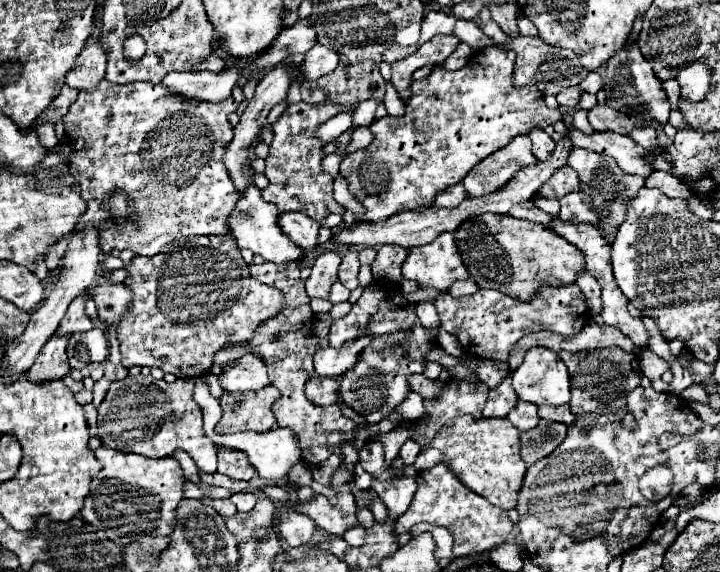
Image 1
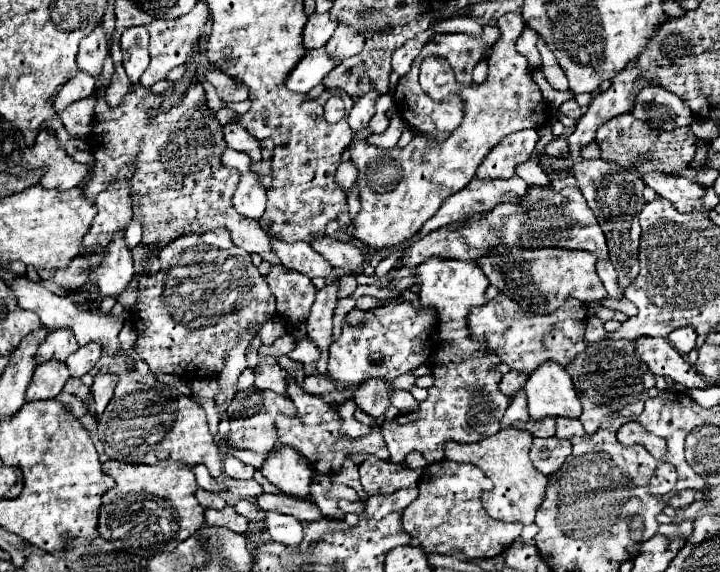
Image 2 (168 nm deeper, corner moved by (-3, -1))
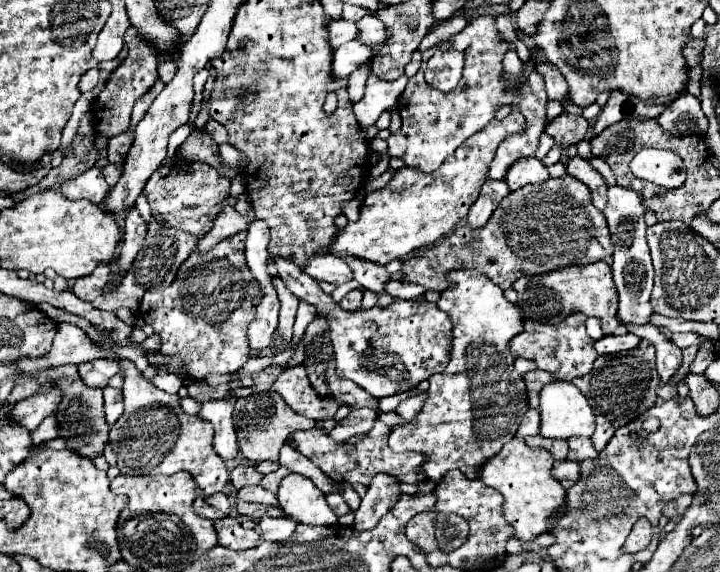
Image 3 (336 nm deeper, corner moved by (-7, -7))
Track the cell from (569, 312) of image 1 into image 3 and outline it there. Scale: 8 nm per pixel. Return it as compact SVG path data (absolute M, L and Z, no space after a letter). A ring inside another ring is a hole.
M573 313L567 319L563 319L559 325L545 325L539 321L525 319L523 321L523 331L515 335L509 341L509 349L513 357L525 357L537 363L539 369L549 371L555 379L571 381L575 377L581 377L591 371L593 361L597 359L593 339L585 331L585 315L583 313Z

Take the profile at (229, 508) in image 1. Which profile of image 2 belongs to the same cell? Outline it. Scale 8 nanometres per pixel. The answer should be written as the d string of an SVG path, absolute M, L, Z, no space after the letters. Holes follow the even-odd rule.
M227 505L227 507L221 509L221 511L217 511L217 509L207 509L207 511L205 511L205 519L207 519L207 525L225 527L225 529L235 531L235 533L247 533L247 531L249 531L249 521L247 521L245 517L237 515L231 505Z

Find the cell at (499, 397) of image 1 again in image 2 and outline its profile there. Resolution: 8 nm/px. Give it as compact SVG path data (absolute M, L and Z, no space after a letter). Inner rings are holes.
M519 391L519 395L515 395L515 397L511 399L511 405L507 407L507 411L505 411L501 423L503 423L503 427L509 427L509 425L513 425L515 421L527 423L527 419L529 419L529 413L527 413L527 399L525 399L525 393Z

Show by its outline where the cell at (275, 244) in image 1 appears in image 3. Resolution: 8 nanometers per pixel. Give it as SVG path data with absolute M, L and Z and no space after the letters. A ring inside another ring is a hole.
M329 251L313 255L307 261L307 265L303 265L303 273L311 275L317 281L329 281L335 287L353 279L353 273L347 267L347 263L341 257L335 257L333 253L329 253Z

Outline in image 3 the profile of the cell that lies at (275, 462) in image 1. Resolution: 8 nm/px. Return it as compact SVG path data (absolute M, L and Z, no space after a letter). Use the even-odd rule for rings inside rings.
M289 473L277 493L281 509L299 523L309 525L335 525L337 517L325 501L325 495L315 483L299 473Z

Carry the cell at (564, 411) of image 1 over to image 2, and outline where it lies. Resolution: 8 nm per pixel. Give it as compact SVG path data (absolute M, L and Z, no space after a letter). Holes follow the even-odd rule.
M557 419L557 437L559 439L573 439L583 437L585 429L579 419Z

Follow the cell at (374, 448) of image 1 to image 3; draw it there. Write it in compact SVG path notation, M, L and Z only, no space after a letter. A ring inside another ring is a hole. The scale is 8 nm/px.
M377 473L367 487L367 495L361 501L361 507L355 511L355 529L373 529L377 521L399 501L401 487L397 477L387 473Z

